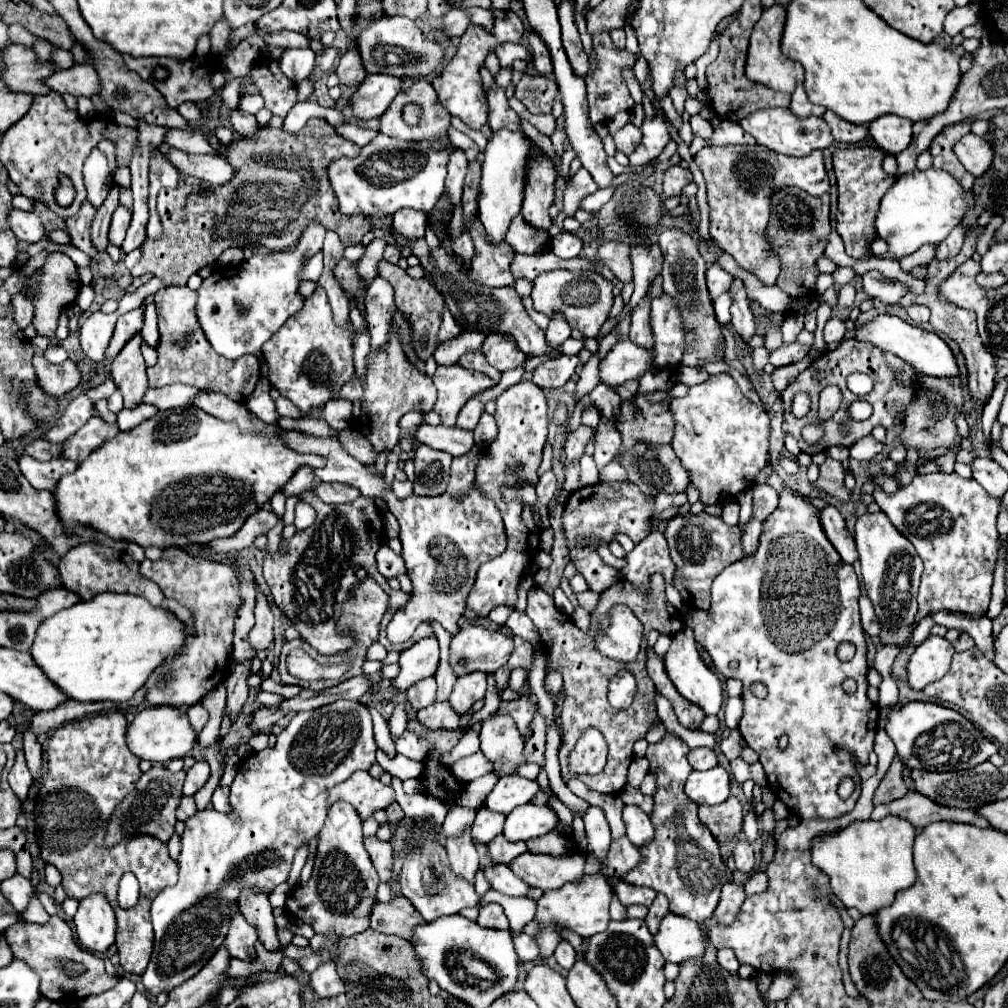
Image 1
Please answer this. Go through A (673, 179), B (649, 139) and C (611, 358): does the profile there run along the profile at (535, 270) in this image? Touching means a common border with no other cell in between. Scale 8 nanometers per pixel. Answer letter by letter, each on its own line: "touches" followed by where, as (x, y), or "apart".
A: apart
B: apart
C: apart

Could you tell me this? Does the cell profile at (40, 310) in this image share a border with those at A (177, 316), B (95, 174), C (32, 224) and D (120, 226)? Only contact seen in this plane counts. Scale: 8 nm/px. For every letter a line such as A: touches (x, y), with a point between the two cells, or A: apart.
A: apart
B: apart
C: apart
D: apart

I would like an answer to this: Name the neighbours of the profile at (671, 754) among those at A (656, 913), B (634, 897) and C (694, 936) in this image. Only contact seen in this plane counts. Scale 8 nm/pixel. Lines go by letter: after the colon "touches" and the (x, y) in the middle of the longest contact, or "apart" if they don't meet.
A: touches (666, 898)
B: touches (639, 885)
C: touches (683, 916)

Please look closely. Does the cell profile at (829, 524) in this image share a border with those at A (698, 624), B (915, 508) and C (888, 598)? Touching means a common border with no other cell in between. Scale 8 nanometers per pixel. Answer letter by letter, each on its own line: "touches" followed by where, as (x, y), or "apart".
A: touches (830, 541)
B: apart
C: touches (855, 546)

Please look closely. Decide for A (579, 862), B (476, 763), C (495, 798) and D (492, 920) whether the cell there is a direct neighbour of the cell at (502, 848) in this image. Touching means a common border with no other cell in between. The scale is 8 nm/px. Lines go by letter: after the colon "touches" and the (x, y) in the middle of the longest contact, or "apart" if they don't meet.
A: touches (517, 856)
B: apart
C: apart
D: apart

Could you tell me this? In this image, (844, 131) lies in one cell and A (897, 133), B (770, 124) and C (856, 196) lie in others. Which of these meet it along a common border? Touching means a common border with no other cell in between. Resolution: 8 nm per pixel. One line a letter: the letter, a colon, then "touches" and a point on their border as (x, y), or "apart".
A: touches (868, 131)
B: touches (829, 129)
C: touches (850, 144)

